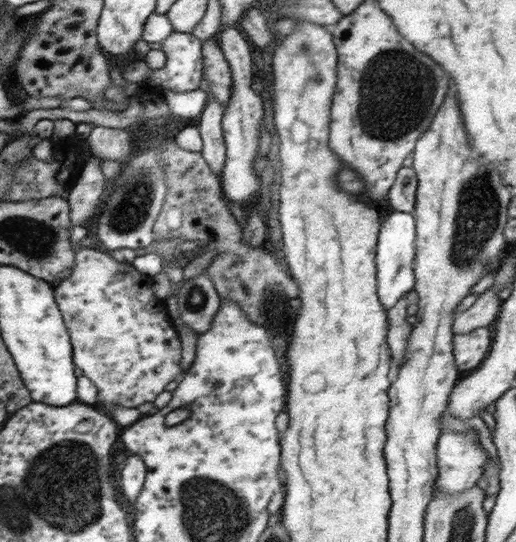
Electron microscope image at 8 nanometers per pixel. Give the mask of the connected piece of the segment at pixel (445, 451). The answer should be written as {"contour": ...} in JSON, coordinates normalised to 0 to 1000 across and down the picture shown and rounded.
{"contour":[[[868,792],[855,793],[847,819],[851,875],[841,895],[853,910],[884,913],[899,902],[911,902],[938,873],[950,841],[922,806]]]}

